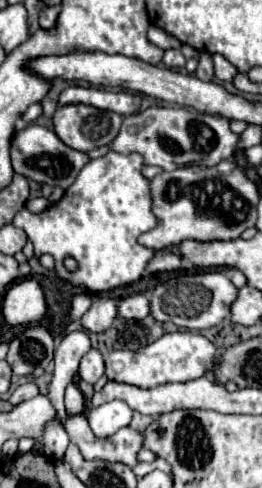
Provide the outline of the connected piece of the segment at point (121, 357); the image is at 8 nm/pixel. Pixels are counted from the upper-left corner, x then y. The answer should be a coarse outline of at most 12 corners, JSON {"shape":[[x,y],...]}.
{"shape":[[166,333],[106,357],[110,381],[150,389],[212,373],[220,351]]}

